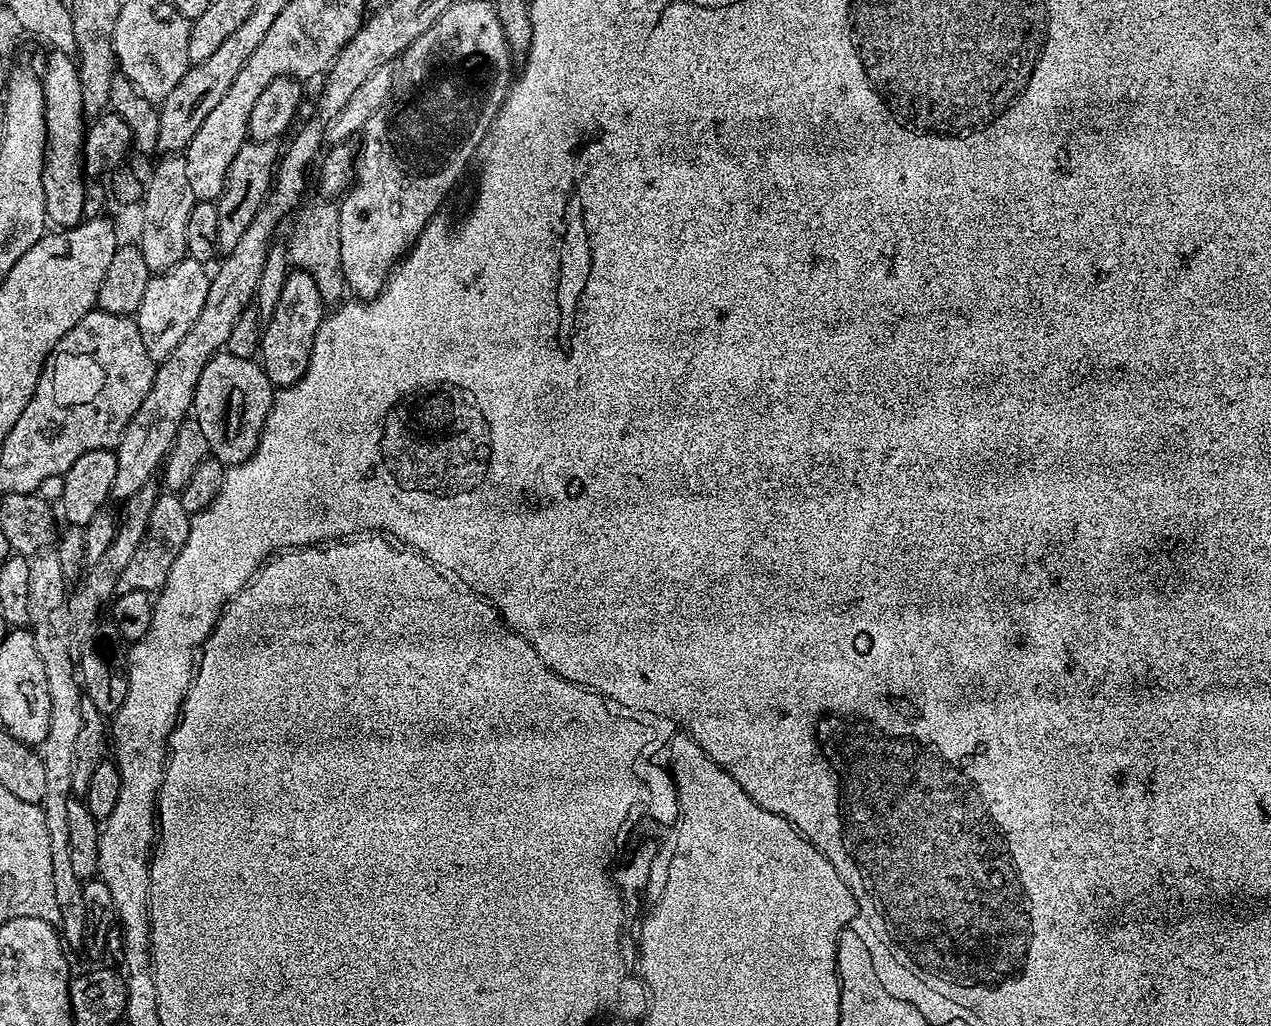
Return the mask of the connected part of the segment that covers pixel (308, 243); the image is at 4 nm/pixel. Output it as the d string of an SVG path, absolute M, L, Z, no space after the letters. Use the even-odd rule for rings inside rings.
M319 198L305 203L299 209L297 228L292 232L292 241L288 244L288 256L299 271L308 272L316 282L325 305L336 306L345 299L346 285L342 270L342 241L338 238L340 209L331 199ZM304 208L304 209L303 209ZM344 296L344 297L343 297Z

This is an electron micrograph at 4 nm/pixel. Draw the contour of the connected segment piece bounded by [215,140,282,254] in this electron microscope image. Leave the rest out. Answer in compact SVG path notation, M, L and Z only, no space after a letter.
M267 140L261 144L245 142L242 150L238 150L238 154L234 156L224 188L220 191L220 199L215 201L218 210L218 242L221 253L232 252L234 246L238 246L242 234L246 234L246 226L254 222L258 210L264 205L269 192L272 191L278 161L282 156L281 149L276 149L276 147L278 144L274 140Z

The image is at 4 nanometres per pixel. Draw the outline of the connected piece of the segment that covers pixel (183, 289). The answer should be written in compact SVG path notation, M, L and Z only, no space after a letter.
M185 258L178 262L178 266L153 275L152 281L146 286L146 294L142 294L142 306L138 306L134 319L138 326L138 334L142 334L142 343L146 345L146 354L150 354L152 360L159 362L170 358L171 352L178 347L178 342L186 338L190 326L194 326L194 322L198 319L198 313L206 303L206 290L210 279L209 269L204 268L207 267L201 261Z

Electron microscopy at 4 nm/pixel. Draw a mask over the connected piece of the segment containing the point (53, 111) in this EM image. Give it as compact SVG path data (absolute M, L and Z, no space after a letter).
M52 50L47 54L48 61L44 64L44 72L42 71L48 131L42 170L46 216L49 221L78 222L83 219L83 194L86 183L82 159L86 131L86 117L82 106L82 82L78 78L75 61L69 53Z

